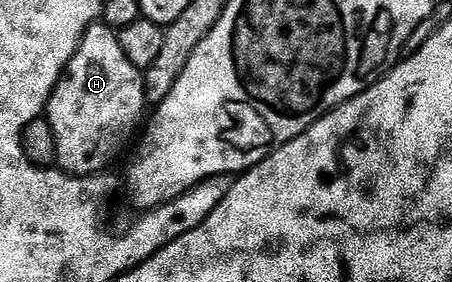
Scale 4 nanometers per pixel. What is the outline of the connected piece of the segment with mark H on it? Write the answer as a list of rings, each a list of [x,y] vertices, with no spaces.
[[[103,22],[93,23],[86,29],[79,49],[64,67],[54,93],[48,98],[46,118],[50,129],[54,129],[56,163],[59,170],[73,177],[87,177],[107,172],[111,168],[108,166],[127,149],[128,142],[132,138],[132,142],[137,138],[146,119],[144,107],[148,106],[143,74],[134,65],[130,65],[130,61],[126,61],[126,53],[122,53],[119,34],[112,28],[105,27]]]

